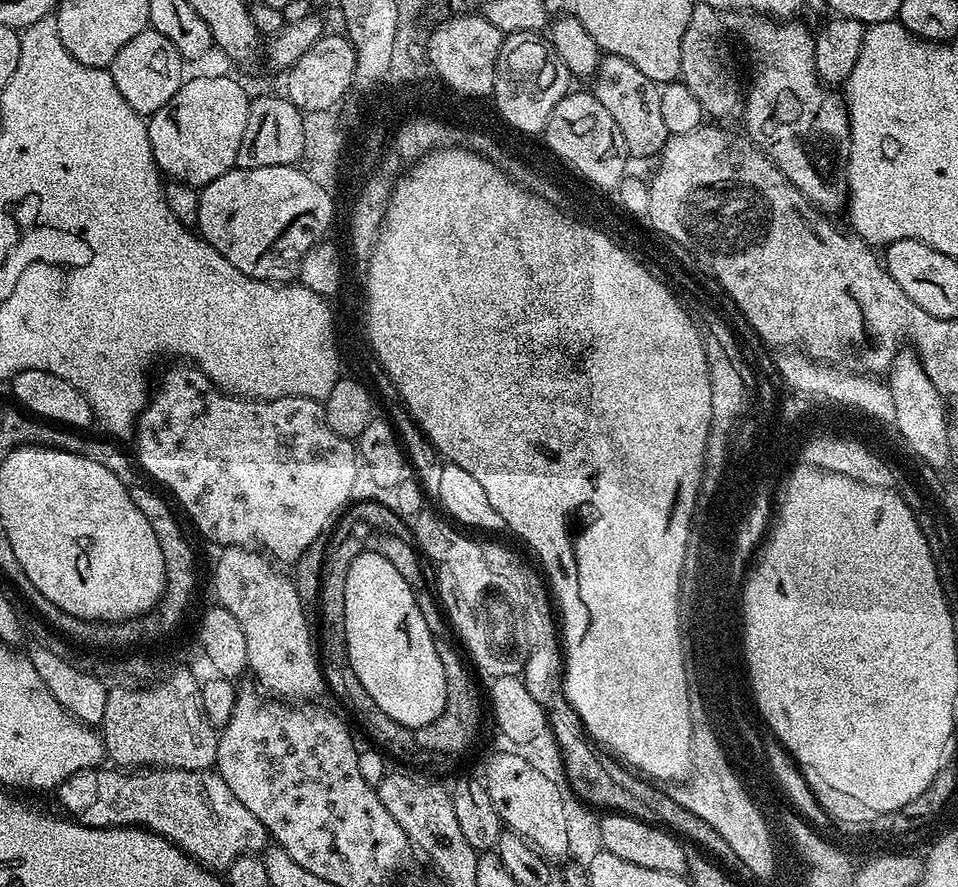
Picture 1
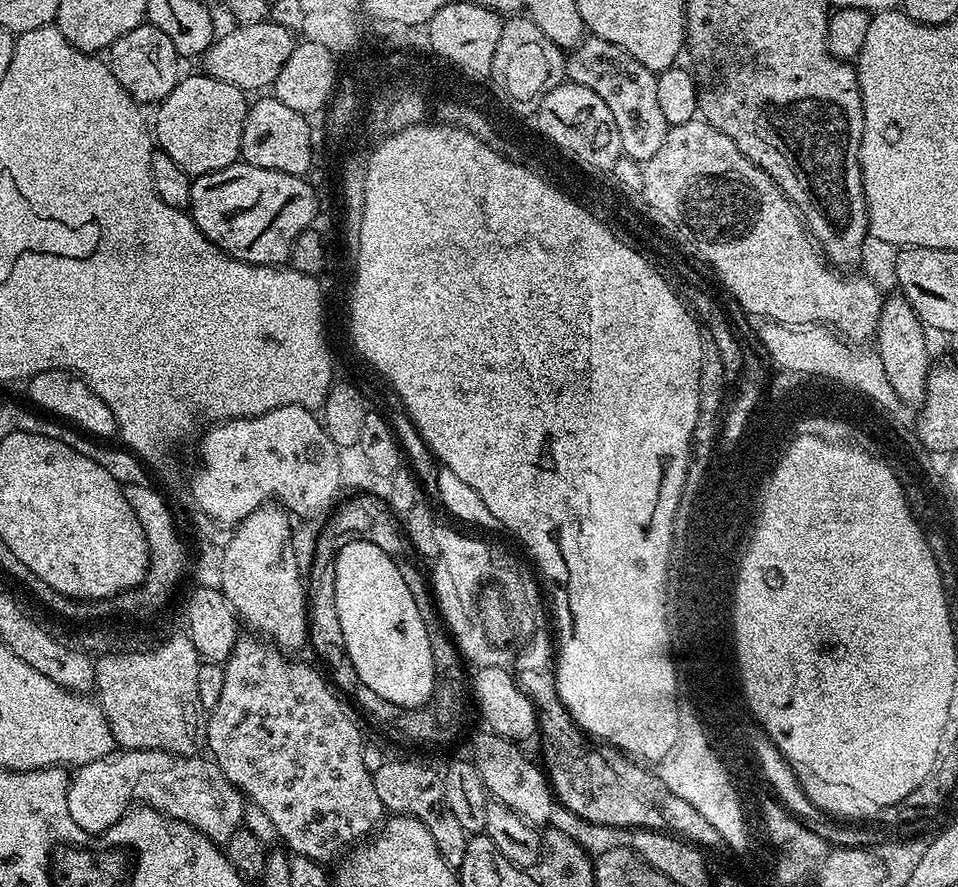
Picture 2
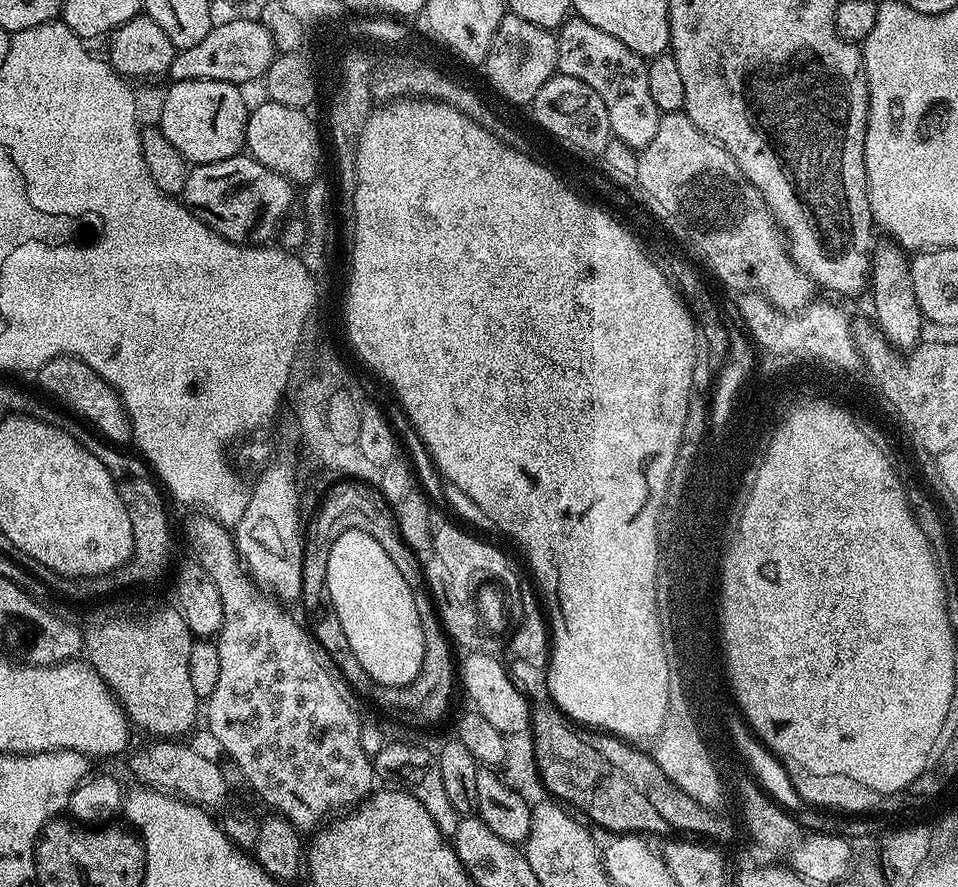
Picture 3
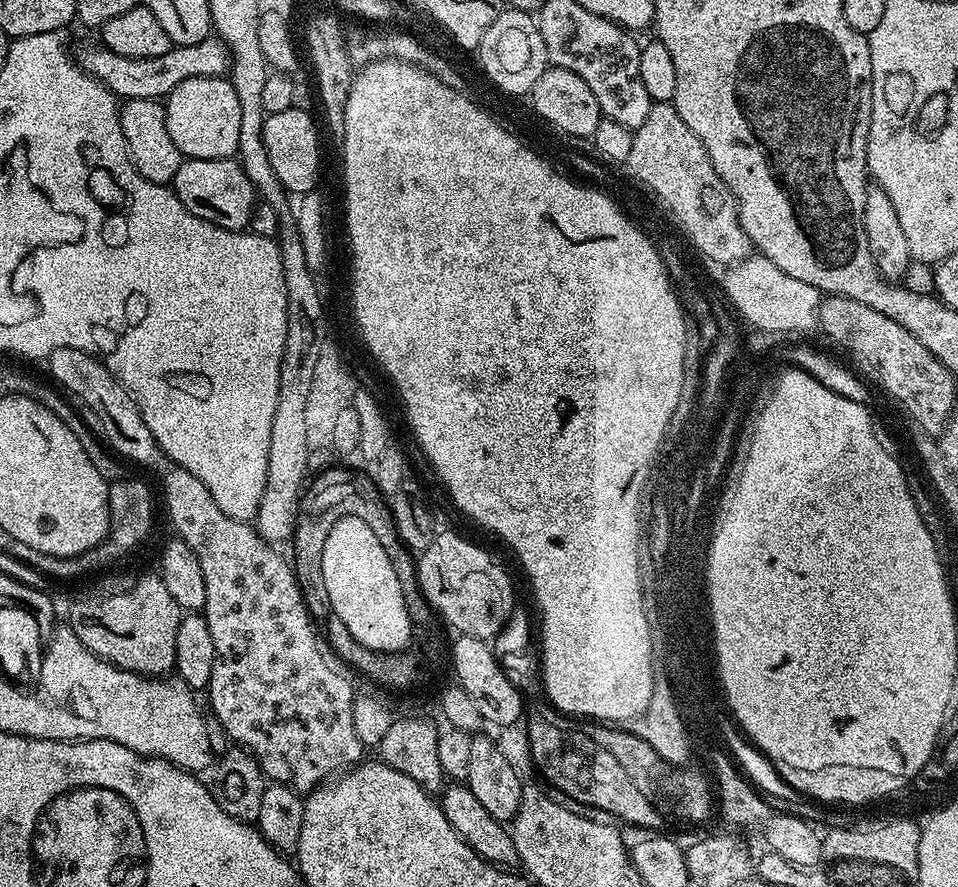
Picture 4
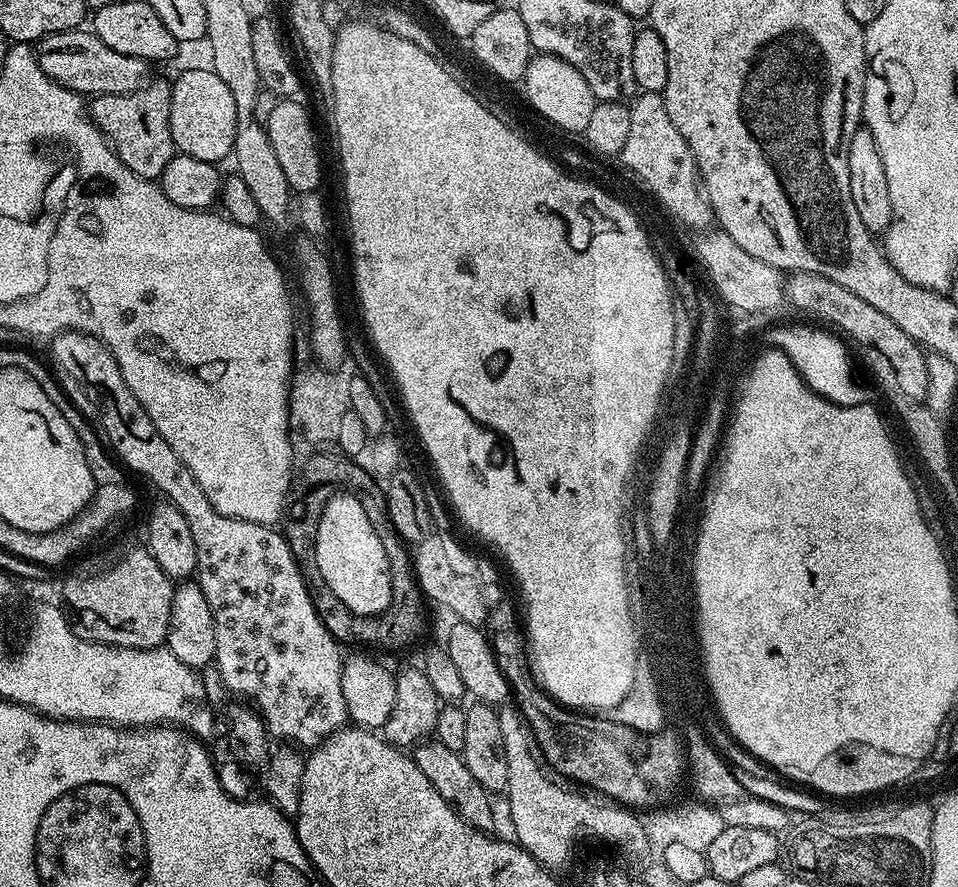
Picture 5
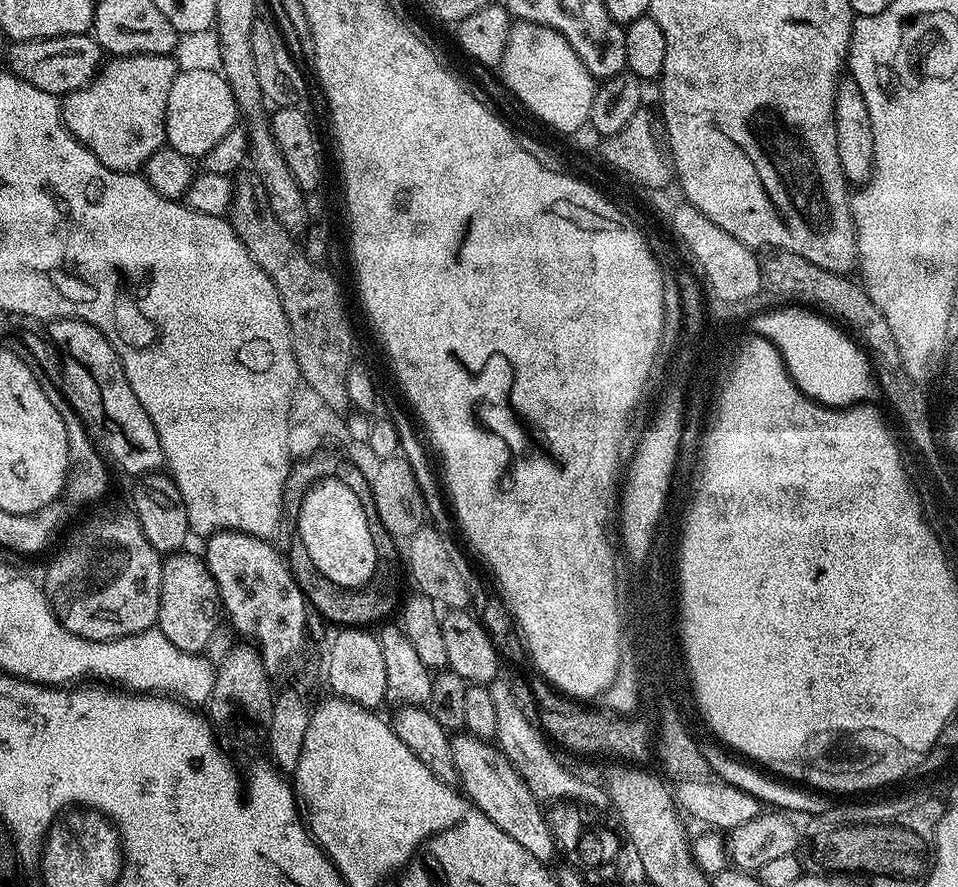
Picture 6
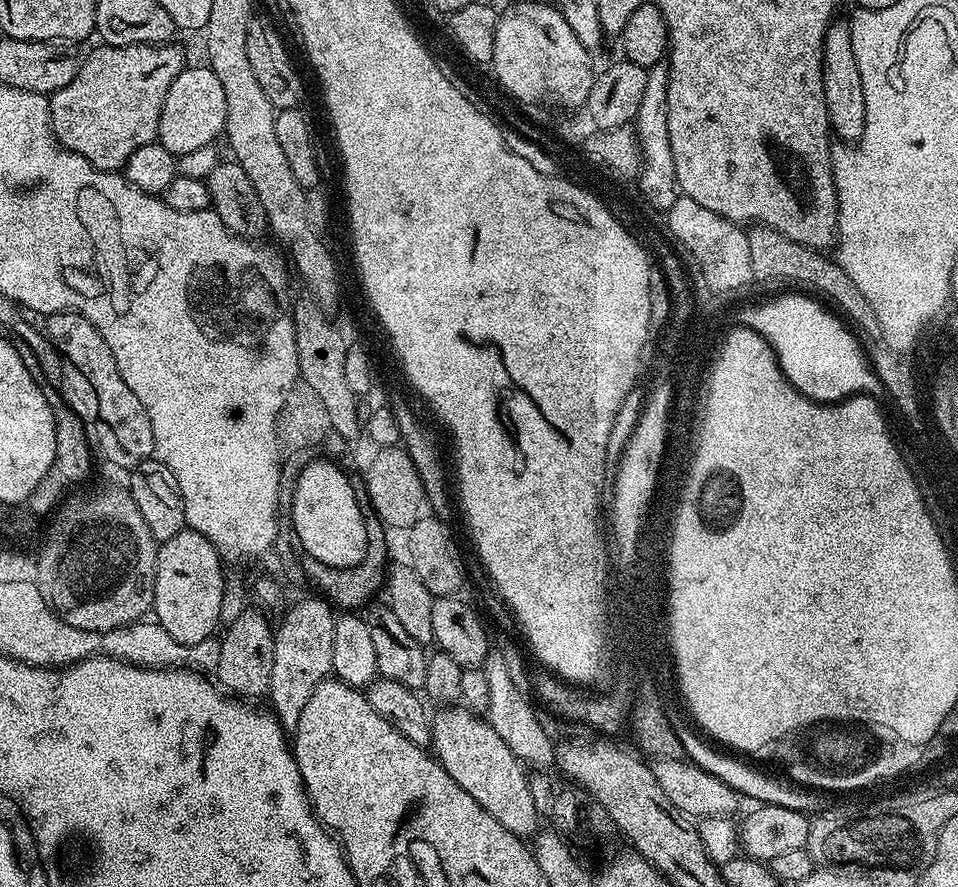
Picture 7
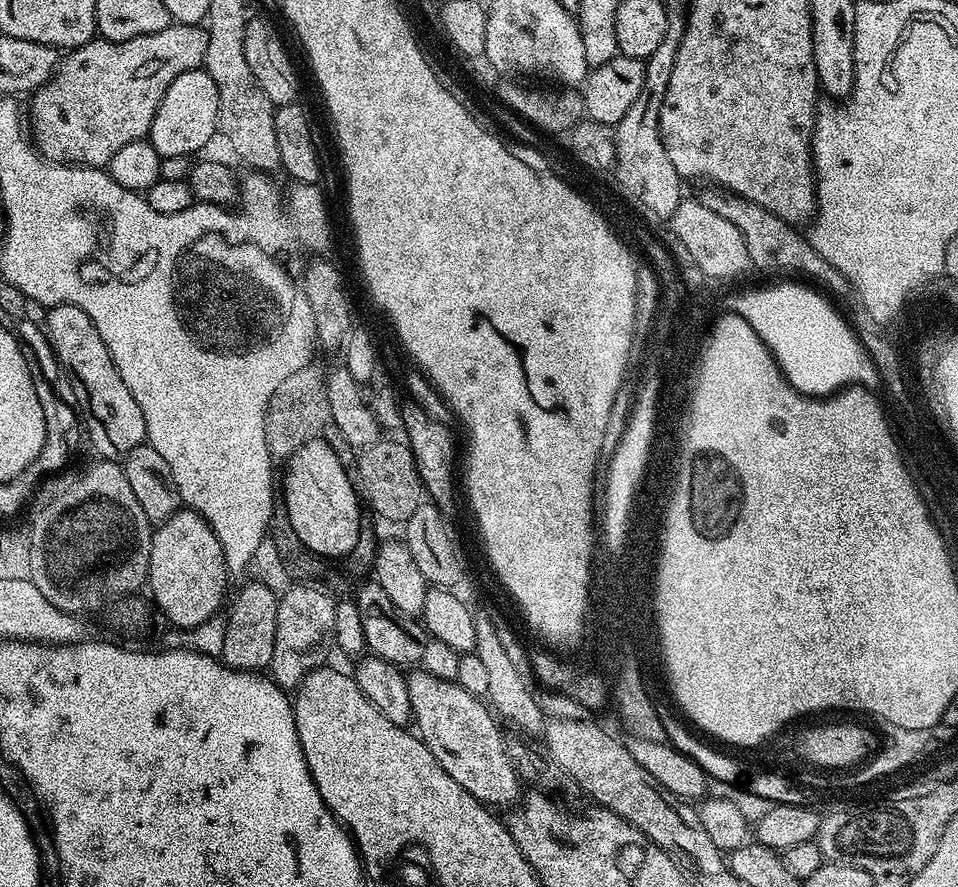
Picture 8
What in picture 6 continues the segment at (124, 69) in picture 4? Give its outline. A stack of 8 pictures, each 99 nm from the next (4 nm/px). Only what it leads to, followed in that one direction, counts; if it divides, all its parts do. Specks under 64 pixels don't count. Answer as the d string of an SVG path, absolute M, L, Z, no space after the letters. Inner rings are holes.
M95 35L49 36L47 40L22 40L11 45L12 68L15 75L46 90L51 96L63 98L70 92L87 88L102 68L102 49Z

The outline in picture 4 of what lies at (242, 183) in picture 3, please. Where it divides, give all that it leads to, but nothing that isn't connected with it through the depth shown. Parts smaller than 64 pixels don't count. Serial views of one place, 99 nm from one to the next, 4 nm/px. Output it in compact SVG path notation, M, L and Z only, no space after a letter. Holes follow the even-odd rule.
M181 159L178 174L174 174L171 189L176 197L198 218L214 222L231 232L247 229L252 222L258 197L256 187L246 178L239 159L226 160L189 160Z

